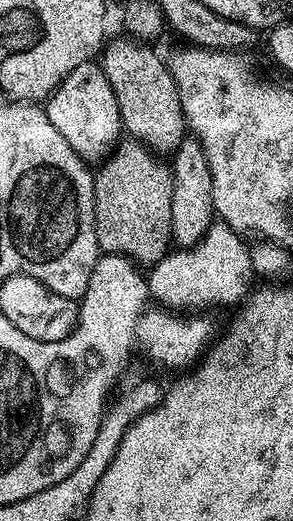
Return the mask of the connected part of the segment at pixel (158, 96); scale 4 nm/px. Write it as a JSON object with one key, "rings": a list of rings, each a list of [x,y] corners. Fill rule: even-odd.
{"rings":[[[109,39],[102,49],[102,67],[114,98],[118,98],[123,131],[153,154],[174,154],[186,139],[186,125],[182,102],[165,57],[160,57],[147,43],[123,39]]]}

